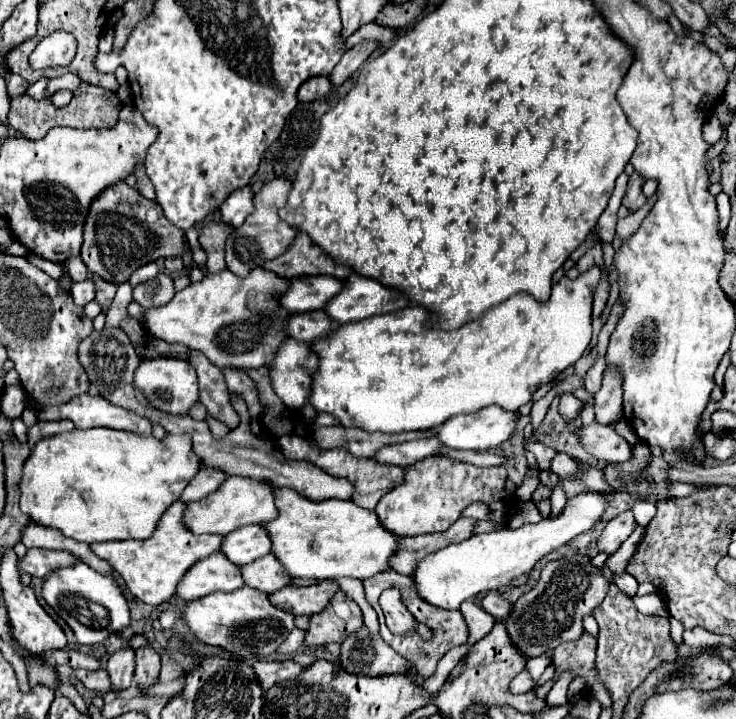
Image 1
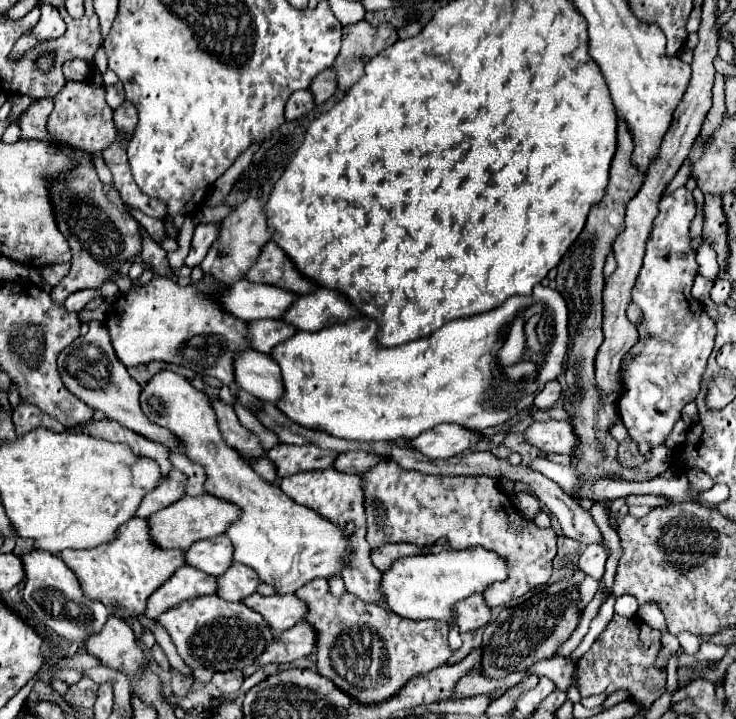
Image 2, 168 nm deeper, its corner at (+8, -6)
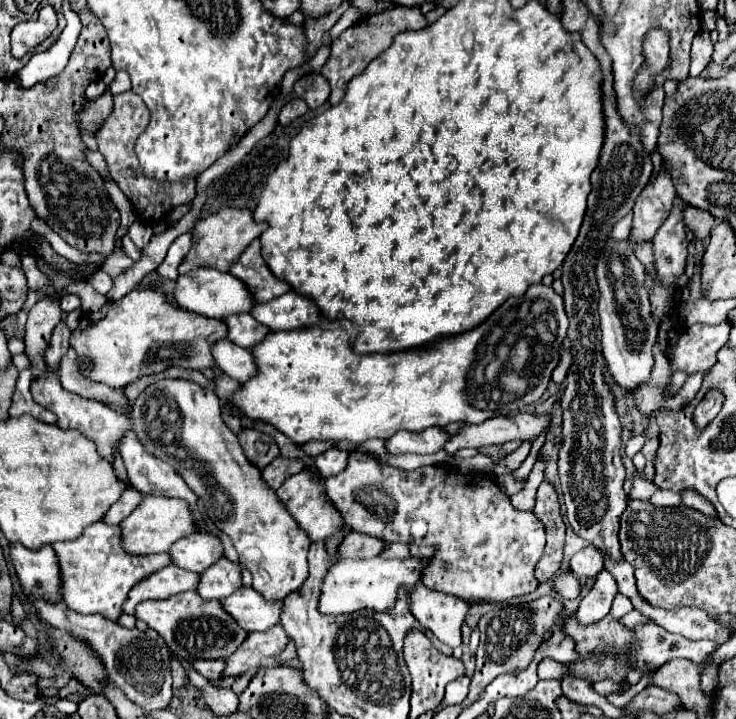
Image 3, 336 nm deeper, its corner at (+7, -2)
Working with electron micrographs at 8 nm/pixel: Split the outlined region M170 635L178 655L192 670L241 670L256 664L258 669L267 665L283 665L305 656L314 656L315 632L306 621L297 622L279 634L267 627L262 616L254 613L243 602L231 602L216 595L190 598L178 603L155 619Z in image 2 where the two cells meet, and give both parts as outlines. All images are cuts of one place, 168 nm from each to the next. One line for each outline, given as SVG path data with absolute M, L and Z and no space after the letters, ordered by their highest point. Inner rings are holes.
M216 595L184 600L178 606L162 611L155 621L170 635L178 655L192 670L243 671L257 660L276 636L262 616L243 602L227 601Z
M306 621L297 622L275 636L255 662L258 669L267 665L283 665L305 656L314 656L315 632Z

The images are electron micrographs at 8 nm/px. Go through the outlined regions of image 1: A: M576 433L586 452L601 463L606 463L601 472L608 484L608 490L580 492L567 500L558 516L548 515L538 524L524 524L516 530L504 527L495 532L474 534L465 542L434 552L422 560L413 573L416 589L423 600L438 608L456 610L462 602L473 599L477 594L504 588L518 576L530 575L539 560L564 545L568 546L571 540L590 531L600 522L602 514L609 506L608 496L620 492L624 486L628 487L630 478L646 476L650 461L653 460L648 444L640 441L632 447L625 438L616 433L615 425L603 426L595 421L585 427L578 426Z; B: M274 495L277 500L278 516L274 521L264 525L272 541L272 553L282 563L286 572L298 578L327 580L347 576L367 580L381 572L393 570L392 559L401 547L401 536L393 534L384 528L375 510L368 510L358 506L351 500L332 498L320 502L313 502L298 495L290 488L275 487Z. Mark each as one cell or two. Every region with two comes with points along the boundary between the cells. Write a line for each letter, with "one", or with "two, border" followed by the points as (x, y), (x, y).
A: two, border (632, 447), (629, 458), (621, 462), (606, 463)
B: one

